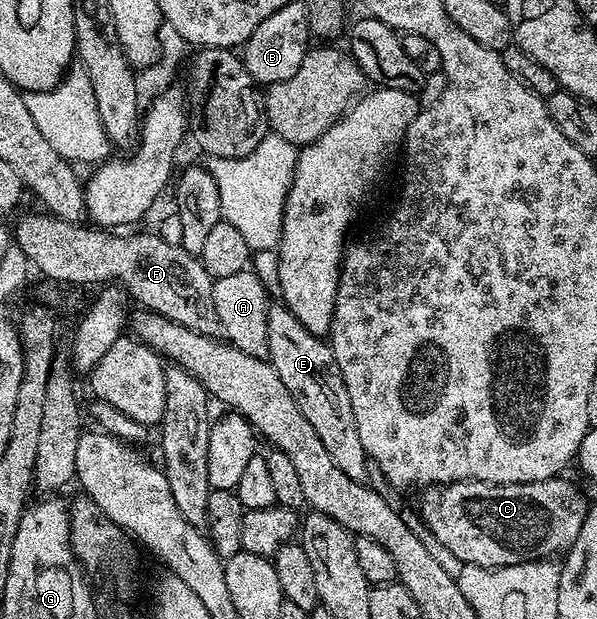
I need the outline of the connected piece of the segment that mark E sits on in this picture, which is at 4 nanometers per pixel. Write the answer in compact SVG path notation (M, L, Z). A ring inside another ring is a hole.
M277 302L269 305L267 312L267 359L274 366L278 376L282 379L282 386L290 390L294 402L298 402L298 410L306 417L306 422L314 426L314 434L322 438L322 446L326 446L326 454L334 461L334 466L342 470L354 482L368 484L368 468L370 461L366 450L362 446L362 438L358 438L358 422L354 422L354 406L350 406L350 394L346 394L346 382L342 382L342 370L338 370L338 362L332 353L331 343L327 339L315 336L294 314L287 305Z

